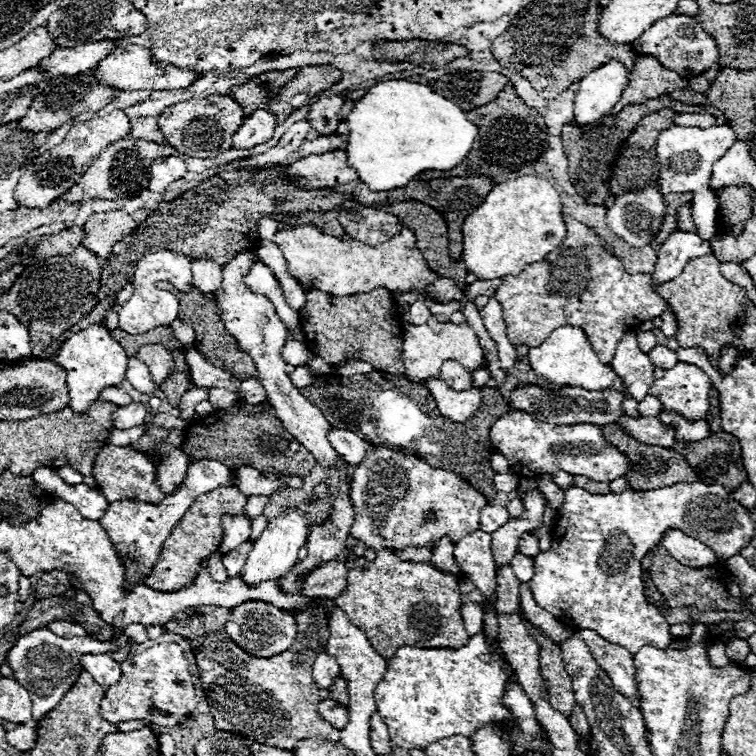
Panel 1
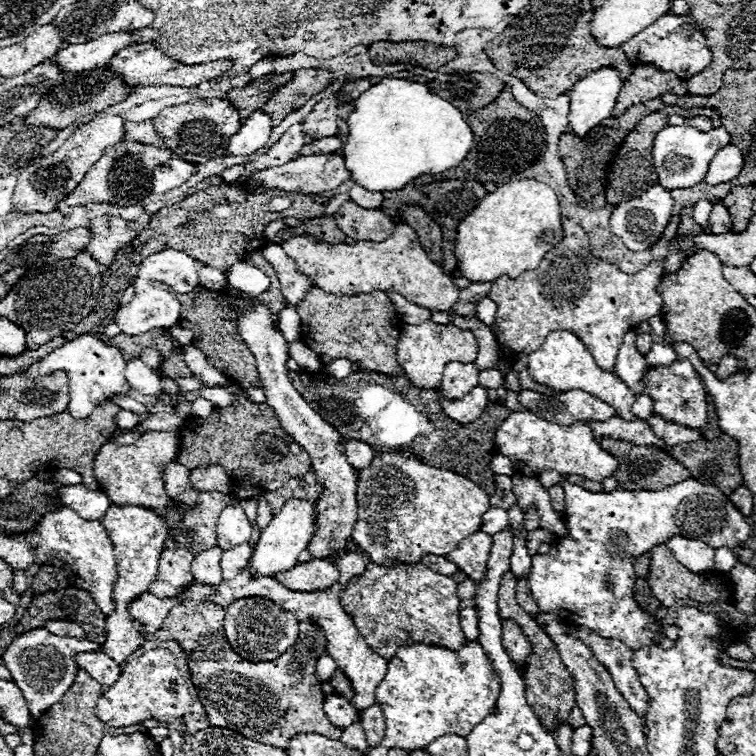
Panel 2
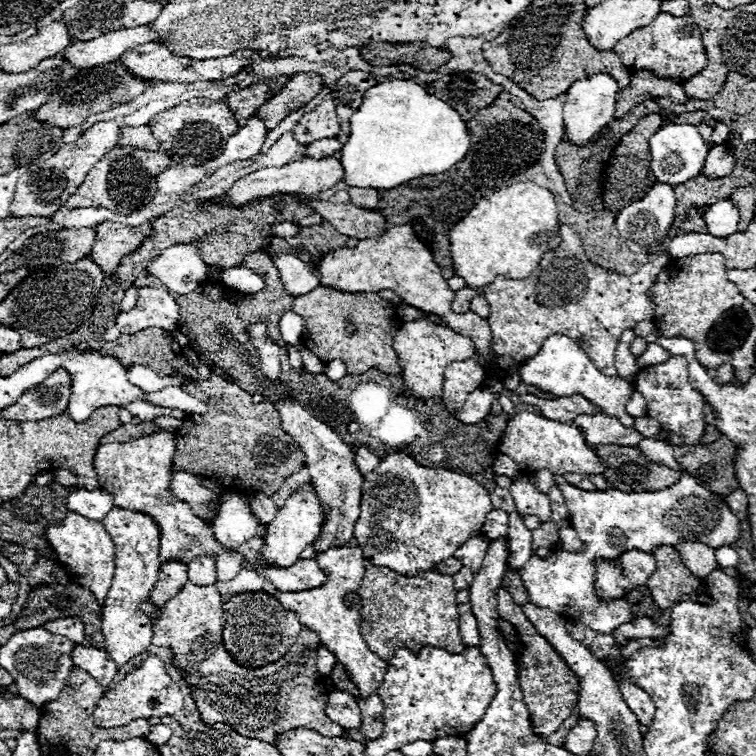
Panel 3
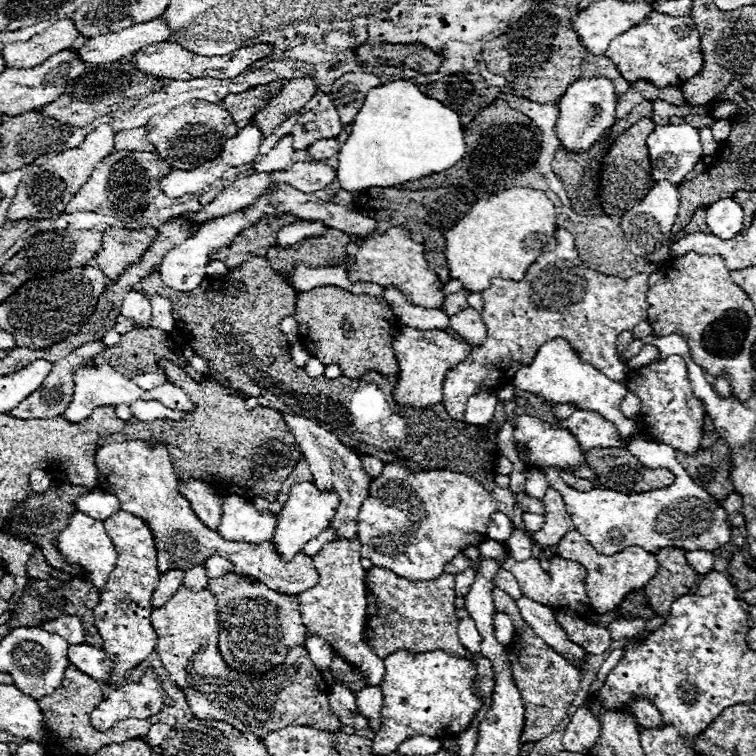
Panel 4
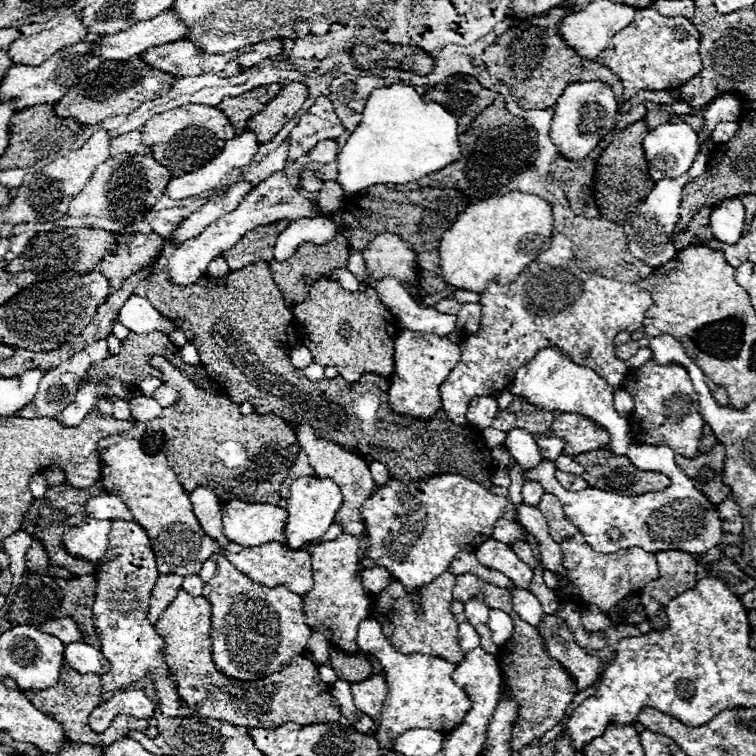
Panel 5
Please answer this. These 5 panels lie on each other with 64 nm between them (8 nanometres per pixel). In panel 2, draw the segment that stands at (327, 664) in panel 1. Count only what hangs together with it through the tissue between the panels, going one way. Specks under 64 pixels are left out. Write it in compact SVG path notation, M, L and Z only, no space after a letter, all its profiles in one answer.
M324 652L324 654L318 658L318 664L316 664L316 678L318 678L322 684L324 684L324 682L330 682L330 678L332 678L332 674L334 674L336 668L338 668L338 666L336 666L334 658Z

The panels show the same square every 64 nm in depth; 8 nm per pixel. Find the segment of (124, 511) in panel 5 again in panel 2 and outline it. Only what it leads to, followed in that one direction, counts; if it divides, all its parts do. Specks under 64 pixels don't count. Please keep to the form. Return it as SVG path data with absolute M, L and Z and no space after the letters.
M58 484L58 494L60 494L62 504L68 504L80 516L92 518L92 520L100 520L112 506L112 502L108 500L108 496L104 492L100 492L100 490L92 492L84 484L78 484L78 486Z

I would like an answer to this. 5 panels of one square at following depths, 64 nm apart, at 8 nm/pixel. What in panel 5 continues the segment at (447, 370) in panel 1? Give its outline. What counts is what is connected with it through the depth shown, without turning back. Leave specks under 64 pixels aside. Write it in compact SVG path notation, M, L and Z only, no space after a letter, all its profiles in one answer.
M554 234L550 250L540 254L516 282L488 284L482 294L482 322L476 336L464 336L460 342L462 358L452 368L440 388L442 408L456 424L468 424L466 406L476 396L494 396L506 390L520 366L528 364L540 348L556 344L588 368L596 368L608 384L622 386L628 366L616 358L614 338L618 332L634 332L642 326L652 300L638 280L618 282L598 274L584 272L574 264L572 242L564 234Z

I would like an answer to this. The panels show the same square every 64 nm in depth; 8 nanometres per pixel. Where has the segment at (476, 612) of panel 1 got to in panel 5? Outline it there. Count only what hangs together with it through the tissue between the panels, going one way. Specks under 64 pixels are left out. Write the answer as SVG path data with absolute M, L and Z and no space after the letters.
M470 622L458 624L458 644L460 644L462 652L470 652L474 648L480 648L480 636Z

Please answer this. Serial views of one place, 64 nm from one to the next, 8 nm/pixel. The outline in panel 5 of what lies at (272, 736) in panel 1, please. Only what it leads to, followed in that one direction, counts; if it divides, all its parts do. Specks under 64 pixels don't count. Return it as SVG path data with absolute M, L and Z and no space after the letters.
M180 588L176 598L160 614L154 628L164 638L164 658L170 668L170 678L178 686L184 702L196 708L196 716L224 720L246 728L278 728L286 722L296 724L326 724L338 722L340 710L336 708L330 684L322 682L318 668L304 654L298 654L282 670L262 680L236 680L224 676L212 660L212 606L204 596L190 596Z

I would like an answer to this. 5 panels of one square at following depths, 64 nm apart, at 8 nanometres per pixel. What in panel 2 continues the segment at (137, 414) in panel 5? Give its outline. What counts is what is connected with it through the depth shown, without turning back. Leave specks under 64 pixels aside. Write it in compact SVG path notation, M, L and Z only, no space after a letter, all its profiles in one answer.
M116 394L114 398L110 398L110 402L116 402L120 408L124 408L124 410L132 410L132 412L138 412L138 414L146 414L146 416L150 416L150 412L148 412L148 408L144 406L144 404L140 404L140 402L136 402L134 398L130 398L130 396L126 396L126 394Z

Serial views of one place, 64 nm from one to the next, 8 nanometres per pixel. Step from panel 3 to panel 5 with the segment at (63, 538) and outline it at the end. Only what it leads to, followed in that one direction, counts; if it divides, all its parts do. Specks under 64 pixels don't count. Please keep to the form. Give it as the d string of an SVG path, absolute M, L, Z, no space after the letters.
M86 518L78 526L72 526L68 532L64 532L62 536L64 538L62 544L68 554L96 564L96 578L100 576L100 564L106 558L108 530L110 530L110 520Z

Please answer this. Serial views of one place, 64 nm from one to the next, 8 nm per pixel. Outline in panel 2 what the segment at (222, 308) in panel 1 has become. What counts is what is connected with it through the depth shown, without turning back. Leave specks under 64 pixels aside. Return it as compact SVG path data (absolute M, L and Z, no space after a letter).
M226 286L228 300L232 306L236 306L236 328L248 346L248 350L256 358L256 368L260 374L262 388L266 392L266 402L274 408L282 428L310 454L312 458L312 468L316 472L318 482L326 486L322 500L318 502L316 508L316 534L312 536L308 544L308 552L312 558L328 558L334 556L338 550L346 548L346 542L350 538L350 532L354 528L354 522L358 518L358 504L356 504L356 482L358 482L358 472L348 464L346 456L338 450L338 440L340 434L298 394L294 388L292 380L288 378L286 362L288 362L288 342L284 340L282 332L276 328L272 320L272 312L266 304L256 304L252 306L252 296Z

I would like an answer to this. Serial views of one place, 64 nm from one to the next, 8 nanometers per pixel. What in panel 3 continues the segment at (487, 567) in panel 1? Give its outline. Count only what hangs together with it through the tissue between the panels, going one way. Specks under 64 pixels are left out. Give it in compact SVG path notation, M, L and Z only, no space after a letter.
M472 536L470 540L466 540L456 552L454 558L460 560L460 564L464 568L470 568L472 574L478 574L482 568L482 560L486 556L486 550L490 546L490 540L486 536Z

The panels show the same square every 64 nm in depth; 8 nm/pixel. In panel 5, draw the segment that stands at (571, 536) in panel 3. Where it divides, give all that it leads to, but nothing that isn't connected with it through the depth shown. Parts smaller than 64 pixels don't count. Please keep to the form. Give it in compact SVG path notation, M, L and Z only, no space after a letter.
M578 532L572 538L560 542L560 550L562 550L562 564L570 570L568 574L572 576L572 580L576 580L582 600L588 604L596 604L600 612L608 612L622 598L638 592L640 588L644 588L644 584L648 584L648 580L656 580L658 576L656 556L642 548L626 548L616 554L600 554L594 552L592 546Z

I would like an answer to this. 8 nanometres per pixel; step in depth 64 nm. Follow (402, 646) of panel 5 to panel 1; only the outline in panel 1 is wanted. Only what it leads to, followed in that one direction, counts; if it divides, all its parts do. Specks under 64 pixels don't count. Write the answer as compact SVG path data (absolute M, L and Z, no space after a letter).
M378 550L374 562L366 562L364 566L356 566L348 572L348 588L336 598L336 604L368 636L368 642L372 644L372 648L388 660L400 646L460 648L462 640L468 640L468 634L462 628L460 596L462 594L456 578L438 572L430 564L404 562L390 550Z

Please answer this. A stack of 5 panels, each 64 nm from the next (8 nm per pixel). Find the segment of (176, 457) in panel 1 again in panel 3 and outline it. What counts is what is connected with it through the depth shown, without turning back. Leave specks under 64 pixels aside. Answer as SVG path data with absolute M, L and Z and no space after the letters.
M172 470L172 480L170 480L170 488L174 492L174 496L182 502L186 502L192 512L200 518L208 516L210 514L210 506L208 506L208 500L218 500L220 502L220 494L204 488L200 484L200 480L190 474L190 472L184 472L184 470Z

